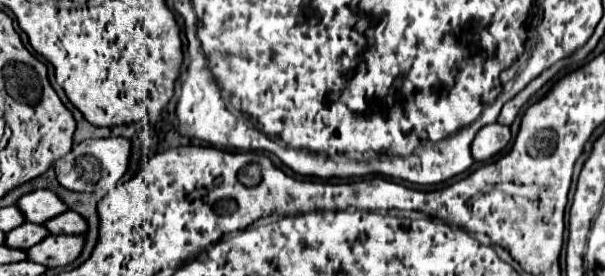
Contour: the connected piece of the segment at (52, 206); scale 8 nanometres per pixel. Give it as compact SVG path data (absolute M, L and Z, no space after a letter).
M32 190L30 194L24 194L16 202L16 206L22 212L24 220L34 224L42 224L44 220L54 218L68 210L68 206L64 206L62 200L50 190Z

